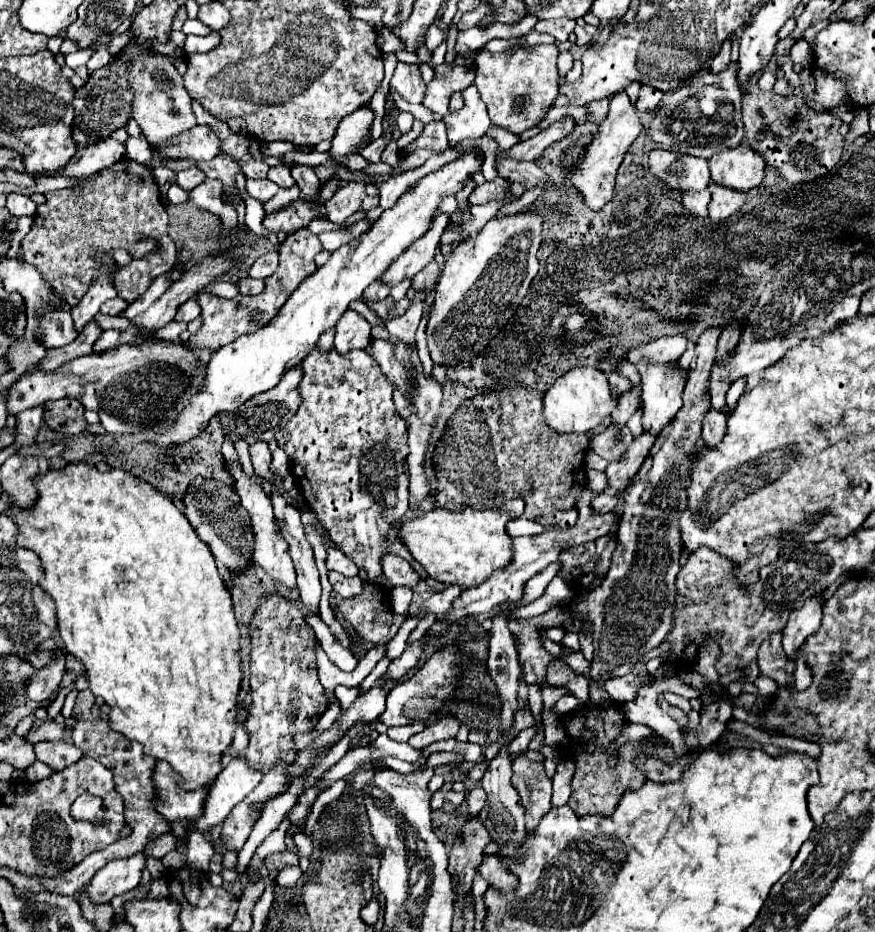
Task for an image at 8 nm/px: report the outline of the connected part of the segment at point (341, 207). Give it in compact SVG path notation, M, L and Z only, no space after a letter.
M354 181L354 183L348 183L346 187L338 189L336 195L326 203L328 219L342 225L348 217L354 215L356 203L362 203L362 199L366 195L366 185L362 181Z

